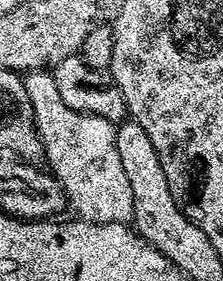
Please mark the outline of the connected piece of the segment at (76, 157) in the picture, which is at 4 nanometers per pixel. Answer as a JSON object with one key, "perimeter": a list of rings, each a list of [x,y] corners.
{"perimeter":[[[33,71],[24,77],[24,86],[26,87],[26,93],[30,95],[30,101],[32,103],[32,110],[34,111],[34,119],[36,120],[36,129],[40,132],[40,139],[44,144],[44,157],[48,162],[47,166],[49,170],[55,174],[60,180],[60,184],[64,188],[64,193],[67,195],[68,205],[70,209],[74,209],[75,213],[81,220],[94,222],[94,223],[124,223],[129,224],[133,217],[133,191],[131,190],[130,183],[127,181],[126,171],[123,170],[122,159],[119,158],[117,137],[116,137],[116,125],[113,122],[102,119],[98,115],[90,115],[89,113],[79,113],[74,111],[70,107],[66,107],[66,103],[62,103],[62,95],[58,95],[58,87],[54,83],[51,72],[48,71]]]}

